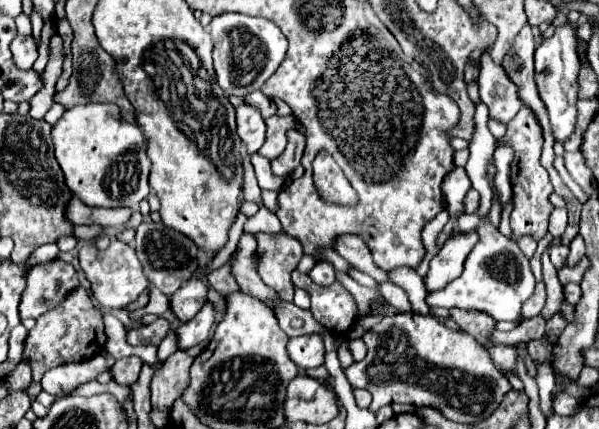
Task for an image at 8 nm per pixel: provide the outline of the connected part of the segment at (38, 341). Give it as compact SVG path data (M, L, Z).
M77 286L59 306L55 306L55 310L49 310L47 314L37 318L37 326L29 330L29 336L25 340L23 356L31 360L33 380L39 382L43 374L55 366L69 362L85 362L93 358L105 348L105 338L107 336L103 326L103 312L95 308L85 288Z

